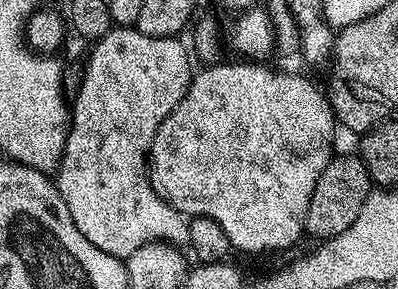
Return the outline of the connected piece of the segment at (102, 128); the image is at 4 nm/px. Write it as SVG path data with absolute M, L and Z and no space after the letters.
M112 27L90 46L83 82L69 109L67 142L57 170L61 199L65 199L65 207L69 207L73 223L77 223L77 231L81 231L93 247L101 247L101 251L120 259L126 259L137 251L137 247L145 247L154 241L183 247L189 239L188 218L157 195L149 176L153 135L157 127L165 123L169 111L181 103L193 76L187 49L181 42L179 37L150 37L137 27Z

